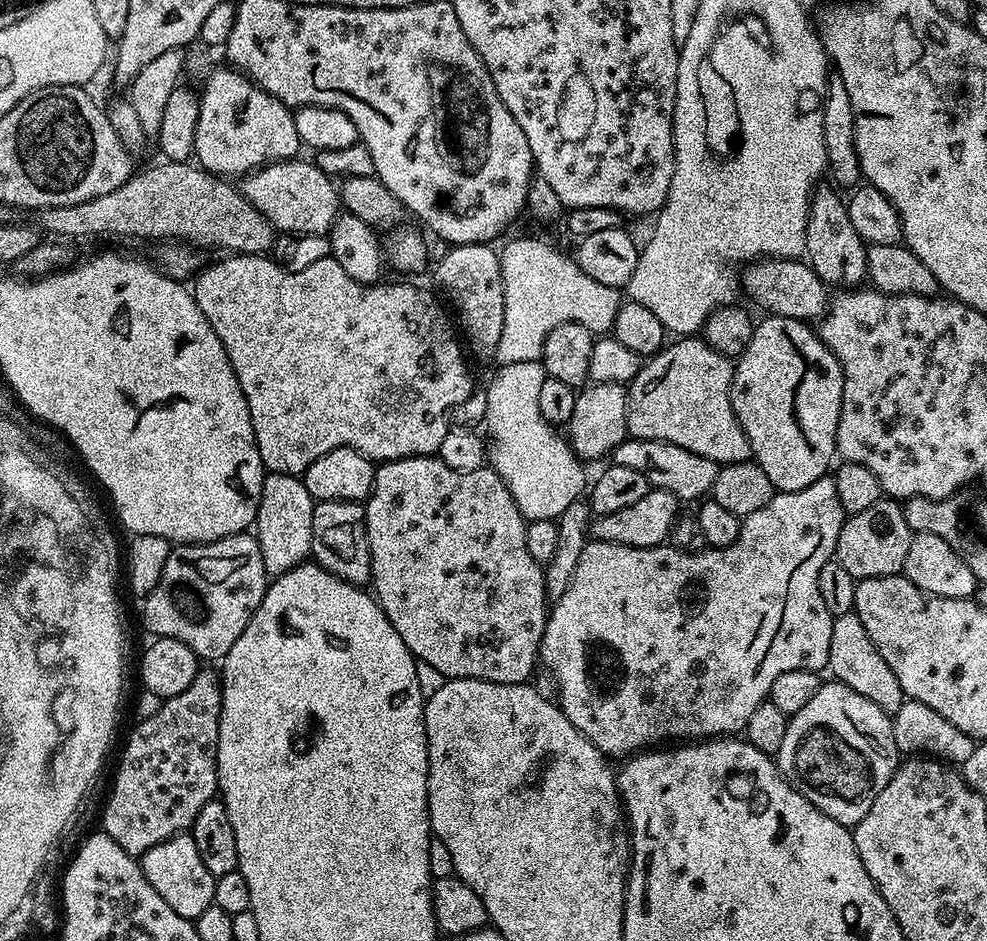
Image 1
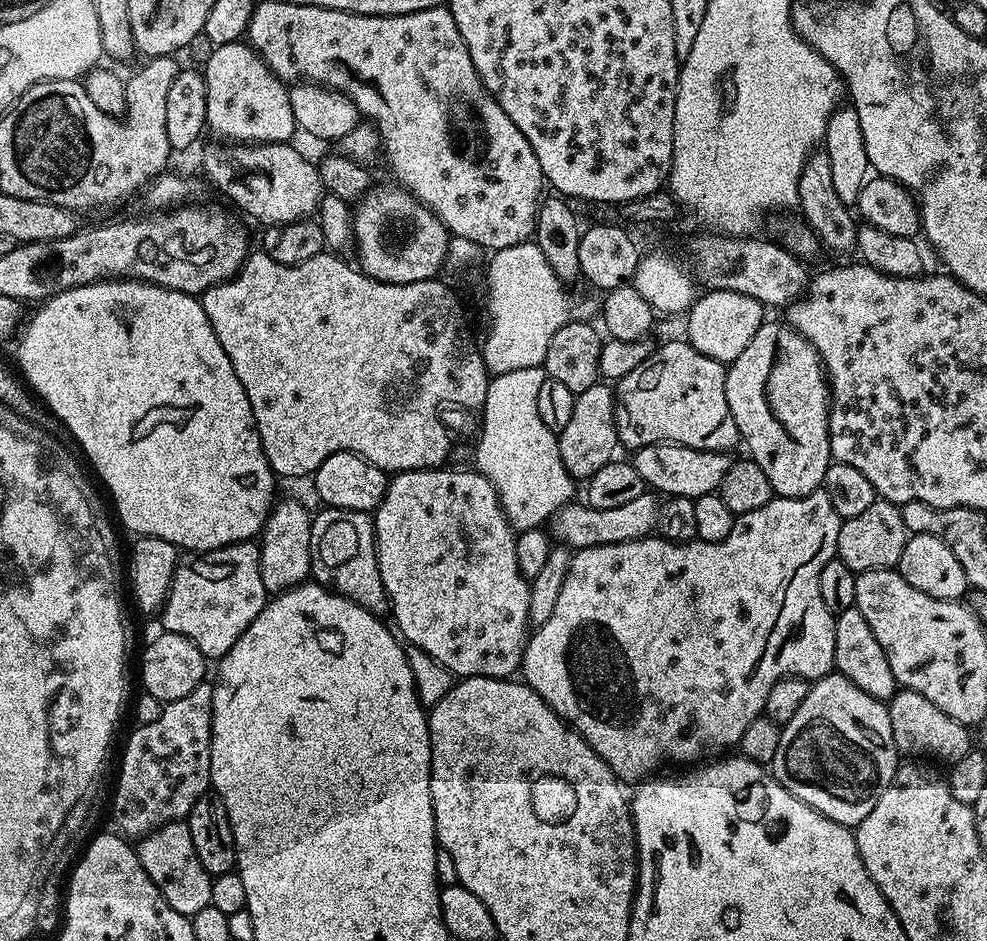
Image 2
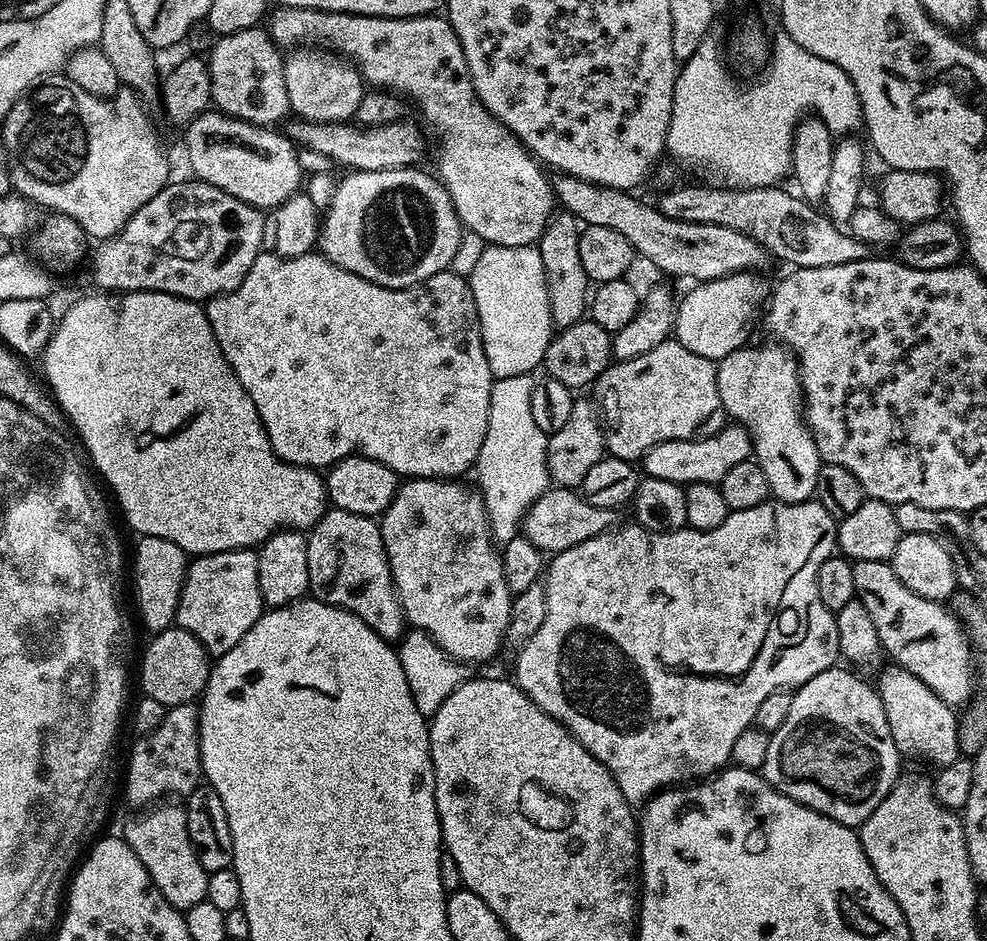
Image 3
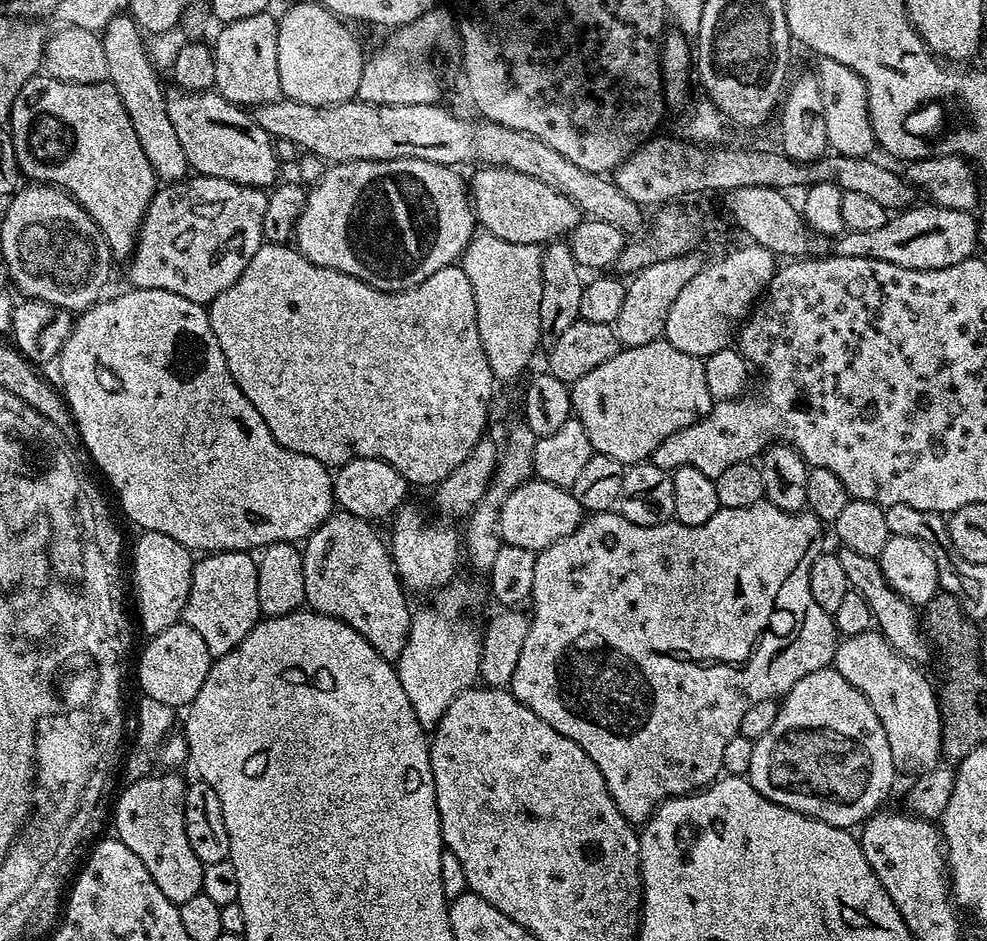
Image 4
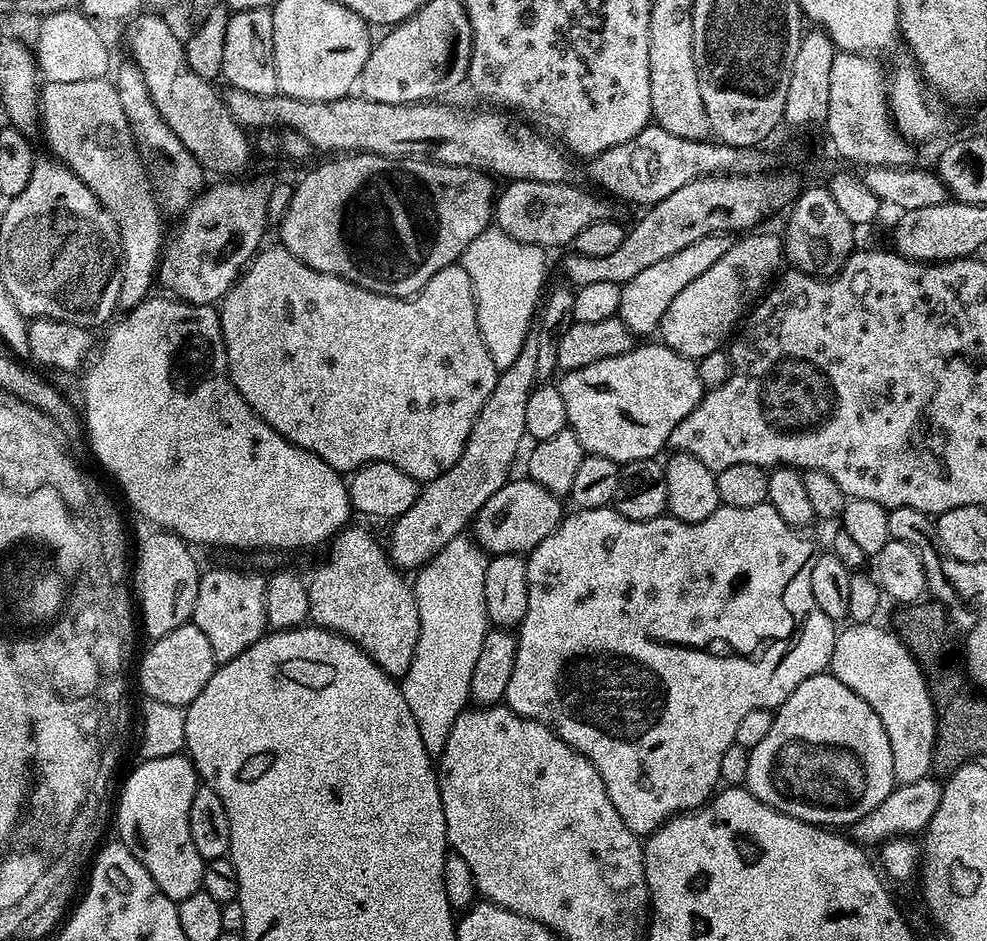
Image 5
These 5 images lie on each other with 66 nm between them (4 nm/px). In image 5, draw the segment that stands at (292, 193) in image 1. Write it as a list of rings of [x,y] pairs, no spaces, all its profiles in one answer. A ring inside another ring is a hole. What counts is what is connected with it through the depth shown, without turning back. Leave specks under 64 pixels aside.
[[[140,14],[127,25],[128,52],[131,63],[140,68],[142,78],[146,82],[146,90],[150,90],[150,98],[154,98],[154,106],[158,106],[158,114],[166,118],[166,126],[178,134],[178,142],[194,154],[194,158],[209,173],[240,172],[254,156],[254,148],[248,145],[249,133],[241,128],[240,123],[226,110],[223,97],[219,91],[212,89],[209,81],[198,78],[194,70],[186,62],[184,40],[176,37],[176,32],[163,20],[163,15],[144,16]]]

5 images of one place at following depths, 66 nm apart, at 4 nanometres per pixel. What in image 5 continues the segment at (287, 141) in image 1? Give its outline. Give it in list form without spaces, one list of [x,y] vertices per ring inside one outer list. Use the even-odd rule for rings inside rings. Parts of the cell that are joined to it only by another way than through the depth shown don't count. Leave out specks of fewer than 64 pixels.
[[[269,9],[242,10],[229,15],[220,76],[228,79],[227,87],[246,90],[246,94],[275,96],[280,92],[278,70],[274,66],[274,18]]]

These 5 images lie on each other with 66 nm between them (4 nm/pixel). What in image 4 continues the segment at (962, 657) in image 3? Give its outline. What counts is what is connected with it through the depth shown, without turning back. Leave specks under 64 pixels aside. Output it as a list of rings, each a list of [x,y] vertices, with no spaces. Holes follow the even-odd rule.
[[[841,547],[838,552],[842,562],[842,570],[846,570],[851,591],[858,592],[866,598],[866,602],[872,611],[872,618],[879,633],[885,637],[903,656],[915,662],[923,662],[928,656],[929,641],[922,631],[922,620],[917,609],[899,596],[895,590],[888,585],[882,570],[880,561],[875,556],[858,554],[858,550],[850,550]]]

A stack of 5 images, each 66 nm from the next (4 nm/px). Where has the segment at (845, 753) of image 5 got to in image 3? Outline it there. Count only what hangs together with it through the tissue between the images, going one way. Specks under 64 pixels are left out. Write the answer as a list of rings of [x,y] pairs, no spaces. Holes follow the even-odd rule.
[[[833,666],[814,674],[792,692],[790,715],[778,730],[770,735],[770,750],[762,769],[764,780],[774,791],[799,804],[805,804],[834,822],[859,826],[886,798],[901,775],[901,754],[891,737],[890,722],[883,709],[882,698],[872,684],[855,676],[847,667]]]

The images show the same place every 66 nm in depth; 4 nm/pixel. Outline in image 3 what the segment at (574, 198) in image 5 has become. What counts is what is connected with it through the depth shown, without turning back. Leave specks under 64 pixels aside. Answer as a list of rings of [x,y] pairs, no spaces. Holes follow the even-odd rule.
[[[277,7],[275,11],[271,13],[272,21],[270,16],[266,28],[271,32],[277,48],[295,49],[297,46],[311,45],[308,44],[311,40],[320,39],[324,43],[321,45],[345,57],[352,56],[348,58],[365,85],[376,90],[393,88],[396,92],[405,92],[416,99],[416,104],[424,115],[423,123],[428,123],[436,135],[435,175],[450,194],[454,210],[467,231],[469,228],[478,239],[484,240],[480,242],[488,246],[497,244],[526,248],[539,241],[542,230],[548,225],[554,211],[554,189],[549,177],[544,177],[545,169],[536,157],[513,136],[508,127],[498,122],[494,114],[490,114],[490,110],[486,110],[486,106],[482,106],[474,90],[470,70],[466,66],[466,54],[449,20],[440,14],[395,20],[385,16],[355,16],[349,12],[316,12],[313,8]]]

